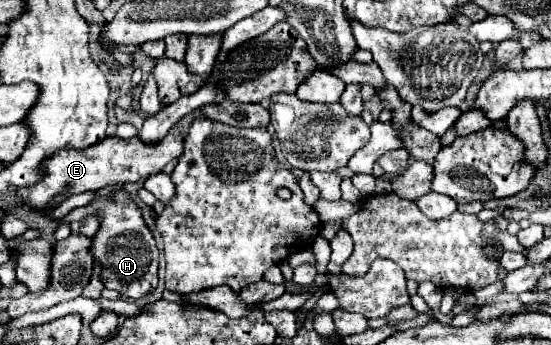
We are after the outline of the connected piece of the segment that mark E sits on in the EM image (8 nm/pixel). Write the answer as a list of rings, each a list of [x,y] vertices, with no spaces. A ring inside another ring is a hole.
[[[176,128],[168,132],[168,136],[158,146],[146,146],[140,138],[120,140],[120,138],[104,138],[102,142],[88,146],[86,150],[58,150],[50,158],[42,162],[42,180],[34,186],[16,188],[16,194],[34,210],[42,210],[50,206],[56,198],[70,198],[80,192],[98,190],[112,184],[126,182],[142,182],[150,174],[160,172],[172,158],[178,158],[182,152],[182,136]]]

